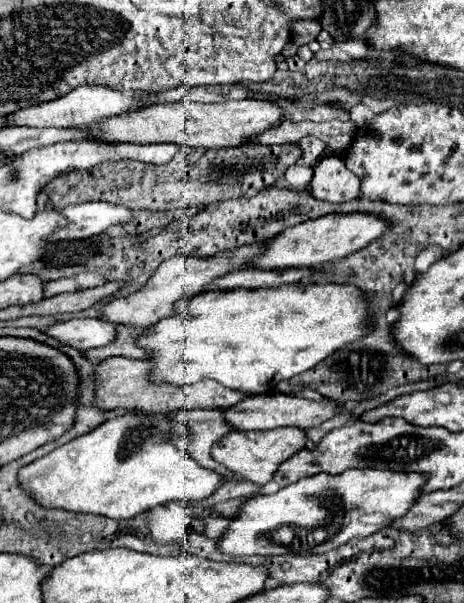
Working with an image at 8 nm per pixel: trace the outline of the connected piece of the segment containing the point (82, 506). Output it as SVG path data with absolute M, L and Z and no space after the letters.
M119 414L23 466L17 474L19 486L45 508L99 514L113 520L133 518L173 500L197 502L211 496L225 480L217 472L203 470L187 454L179 452L169 442L167 430L165 416Z

